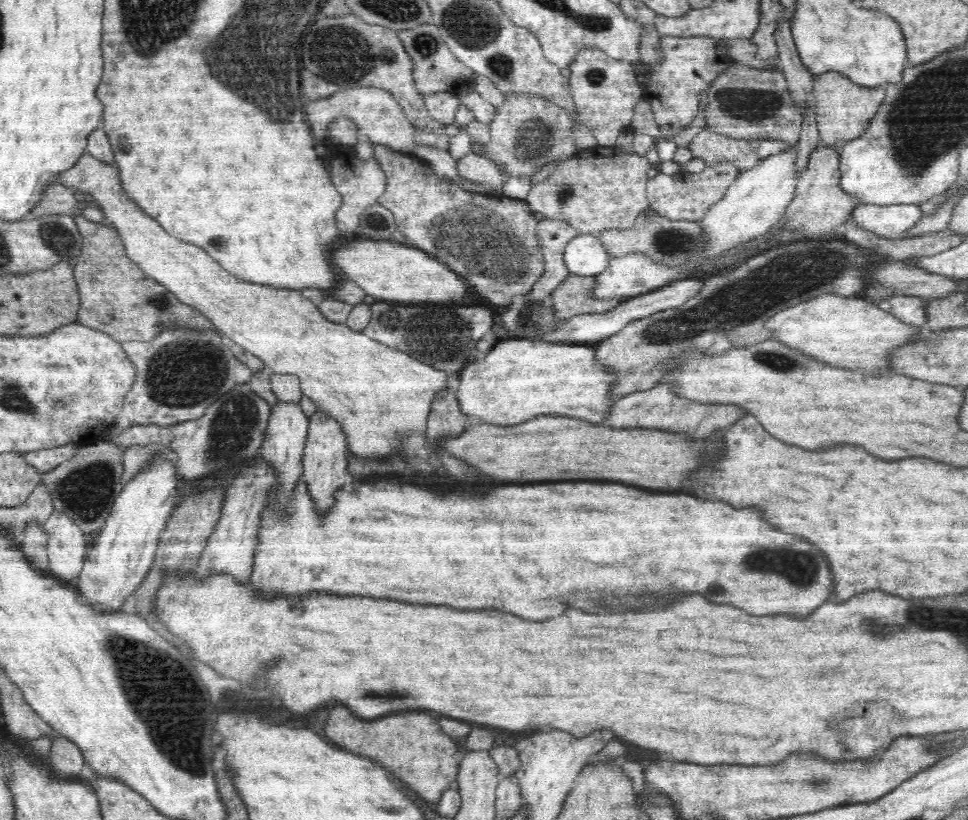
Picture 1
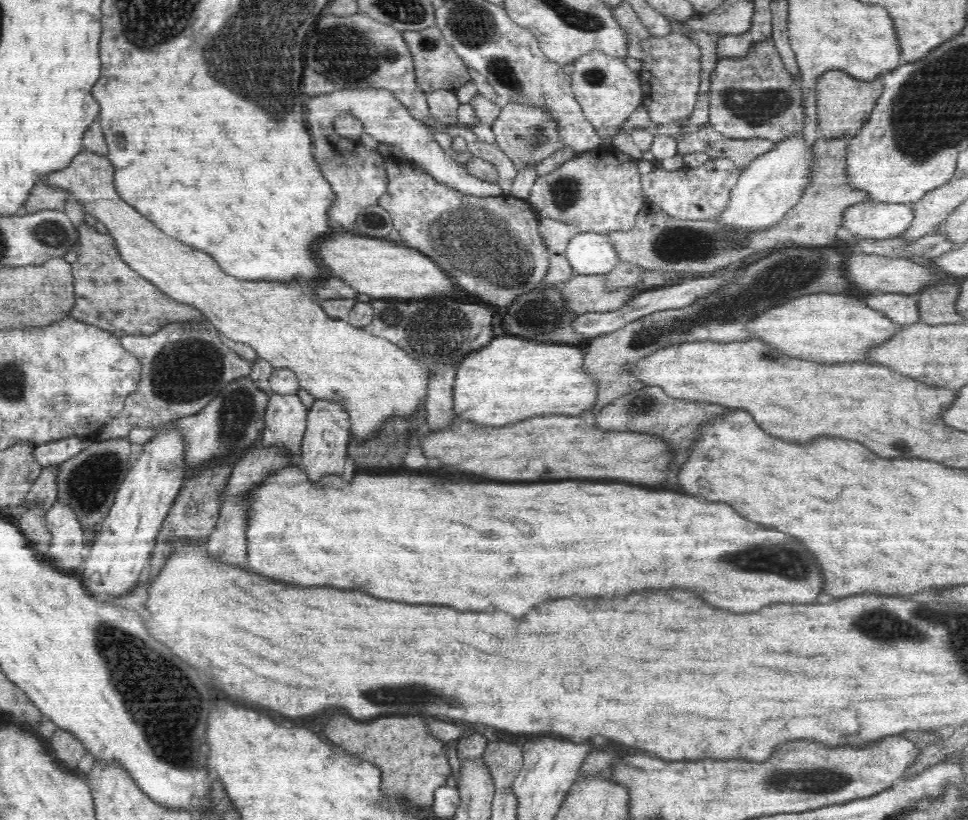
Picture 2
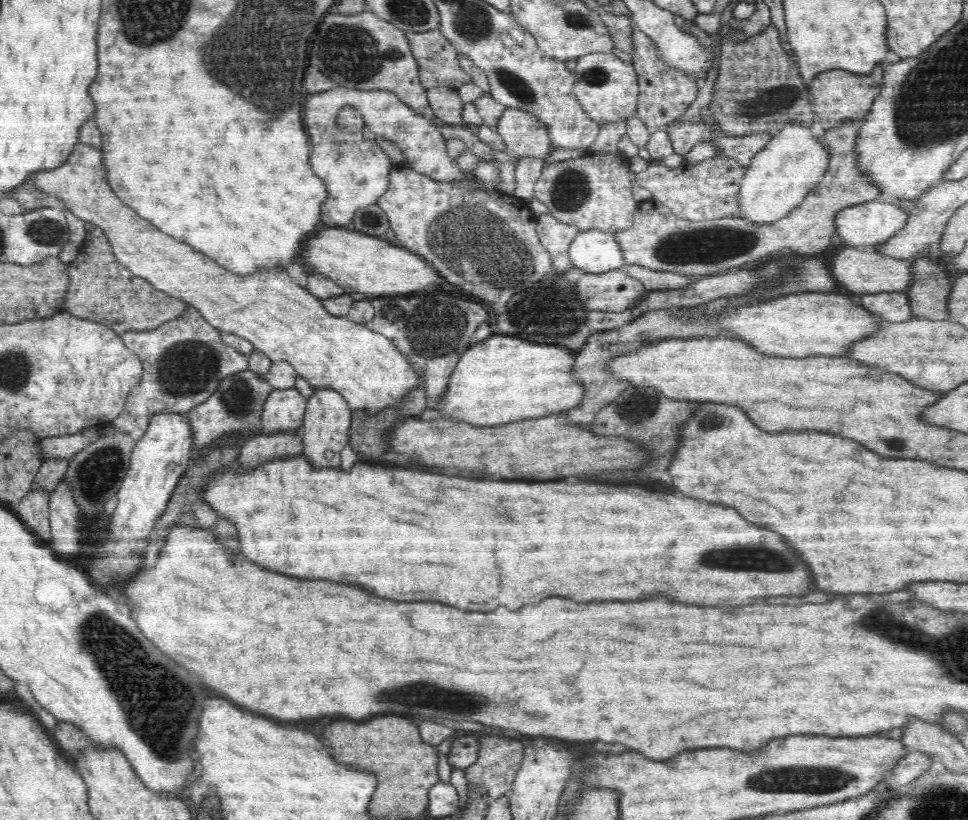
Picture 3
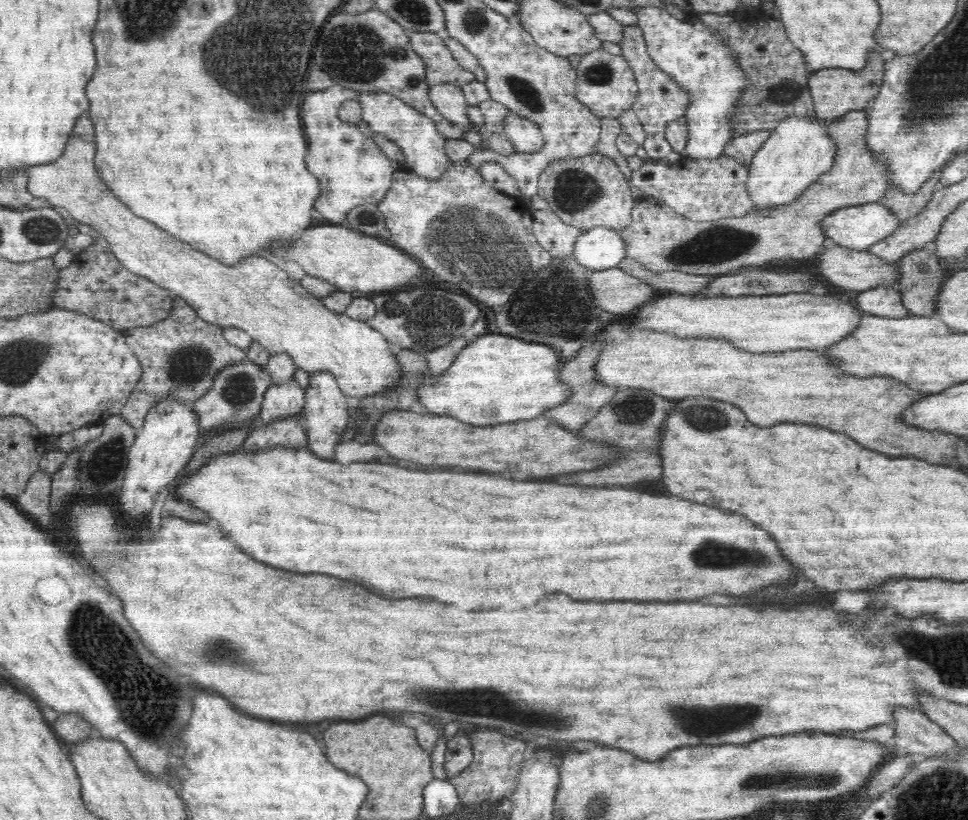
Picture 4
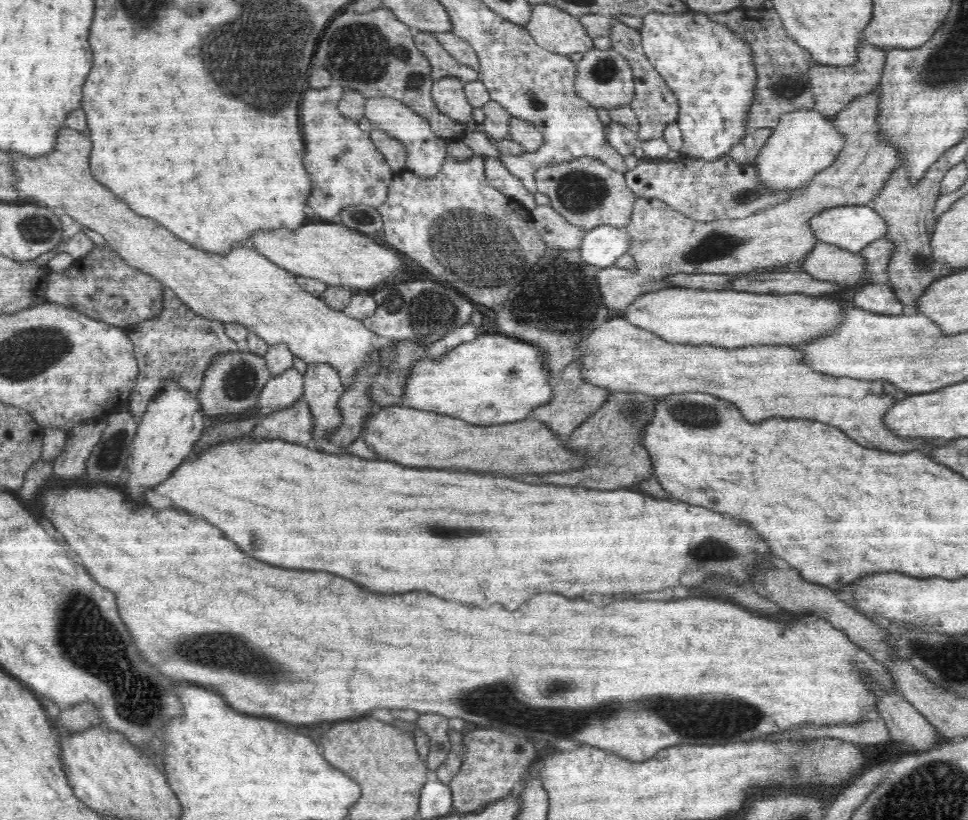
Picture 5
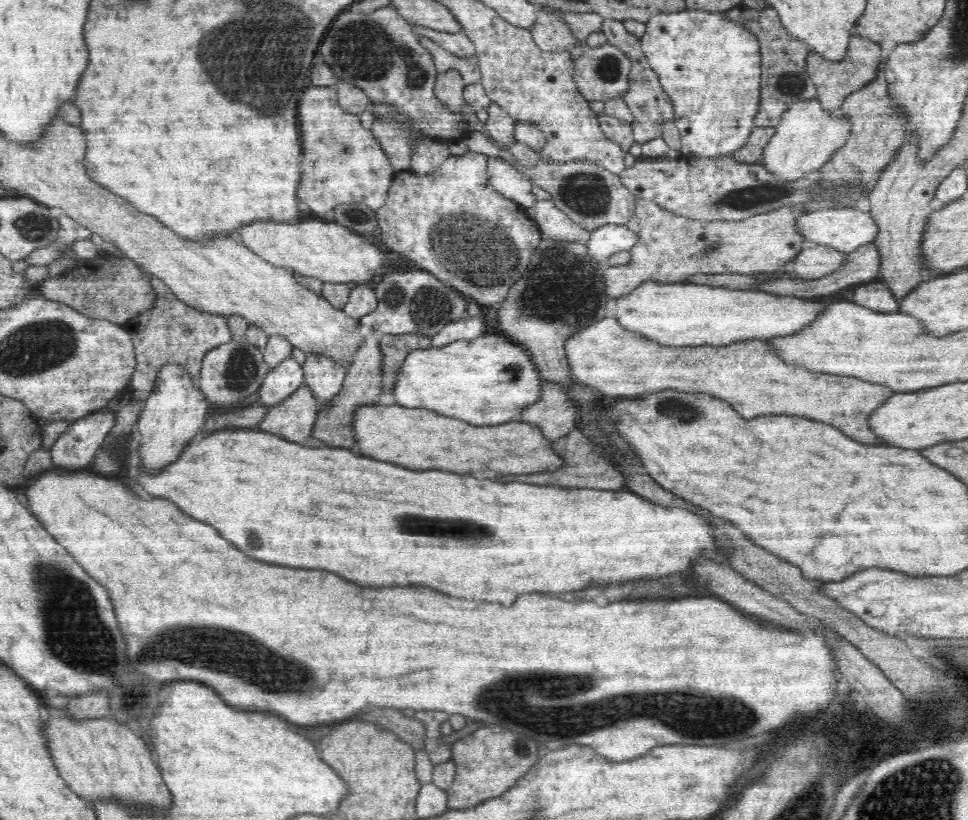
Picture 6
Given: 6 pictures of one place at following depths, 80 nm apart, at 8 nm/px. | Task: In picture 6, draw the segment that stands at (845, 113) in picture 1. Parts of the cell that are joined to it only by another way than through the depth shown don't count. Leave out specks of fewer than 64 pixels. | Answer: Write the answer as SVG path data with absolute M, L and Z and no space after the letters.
M852 35L851 43L848 44L846 58L832 61L820 58L820 55L810 51L807 58L807 73L809 79L815 84L817 99L824 111L836 112L843 105L844 99L855 90L865 87L872 82L879 71L882 63L882 48L866 38Z

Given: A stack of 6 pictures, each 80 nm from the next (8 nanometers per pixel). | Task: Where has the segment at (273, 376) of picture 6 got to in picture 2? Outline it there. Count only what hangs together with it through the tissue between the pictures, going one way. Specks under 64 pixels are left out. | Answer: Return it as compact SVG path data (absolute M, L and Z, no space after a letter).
M274 393L267 402L261 442L264 445L276 445L292 455L290 465L300 465L308 411L297 394L284 396Z

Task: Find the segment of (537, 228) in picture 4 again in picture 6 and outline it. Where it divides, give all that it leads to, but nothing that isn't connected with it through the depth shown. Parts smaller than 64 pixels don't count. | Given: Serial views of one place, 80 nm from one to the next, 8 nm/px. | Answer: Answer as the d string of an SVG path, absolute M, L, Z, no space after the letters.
M552 199L536 201L533 207L542 236L551 240L574 241L577 244L586 244L590 239L590 231L570 220L564 211L554 205Z

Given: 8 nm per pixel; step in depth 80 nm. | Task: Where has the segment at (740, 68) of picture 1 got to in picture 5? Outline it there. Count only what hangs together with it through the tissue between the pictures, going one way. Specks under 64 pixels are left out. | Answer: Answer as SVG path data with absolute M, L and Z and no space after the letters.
M768 5L760 9L740 6L735 8L734 11L712 14L708 15L708 17L710 17L712 21L724 24L724 26L728 27L728 30L732 31L733 35L737 36L742 43L746 43L745 46L749 48L749 56L751 56L756 81L753 86L753 100L744 118L745 128L749 130L764 127L769 129L776 128L782 114L764 114L764 108L762 108L762 106L764 106L766 102L764 102L764 96L762 96L762 94L766 92L766 96L768 96L768 90L774 88L774 84L776 84L778 80L790 78L790 76L782 74L782 62L784 62L784 60L786 60L786 62L790 62L790 58L800 60L800 64L794 64L792 68L802 68L802 76L809 76L809 68L813 66L809 52L792 40L784 30L780 15Z

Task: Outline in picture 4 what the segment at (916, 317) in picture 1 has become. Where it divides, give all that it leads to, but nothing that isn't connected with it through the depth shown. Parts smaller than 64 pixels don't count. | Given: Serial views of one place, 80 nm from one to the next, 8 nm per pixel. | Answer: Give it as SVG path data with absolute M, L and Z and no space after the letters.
M880 286L859 292L856 303L862 312L877 317L899 319L909 315L909 310L903 305L896 287Z

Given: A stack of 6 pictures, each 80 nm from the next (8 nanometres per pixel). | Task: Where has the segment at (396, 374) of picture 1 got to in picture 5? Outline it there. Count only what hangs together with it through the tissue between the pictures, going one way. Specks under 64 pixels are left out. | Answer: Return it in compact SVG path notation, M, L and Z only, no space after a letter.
M68 128L58 134L58 146L52 154L34 159L14 156L16 164L11 167L14 168L16 175L20 176L20 182L16 187L21 192L21 196L44 202L46 207L61 207L66 215L70 215L85 228L99 232L107 245L124 259L130 268L158 280L164 287L174 291L175 296L183 304L205 319L217 320L224 324L240 323L241 326L252 331L252 334L264 339L268 346L282 344L288 347L294 356L299 356L308 366L326 364L332 367L340 377L345 390L356 384L359 371L366 373L372 369L375 374L383 372L380 367L382 359L378 352L389 342L388 339L379 337L361 320L349 317L343 311L330 309L330 306L327 306L319 296L306 292L290 272L257 254L250 246L235 248L228 256L213 255L179 240L166 227L162 227L153 219L137 215L128 203L95 179L90 167L90 150L92 150L90 136Z

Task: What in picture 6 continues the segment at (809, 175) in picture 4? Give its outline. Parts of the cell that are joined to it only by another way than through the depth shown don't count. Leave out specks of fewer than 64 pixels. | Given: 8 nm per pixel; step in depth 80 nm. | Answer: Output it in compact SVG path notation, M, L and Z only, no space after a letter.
M817 98L799 100L781 116L772 138L764 147L760 164L781 182L802 179L804 175L820 170L831 159L834 152L846 142L849 130L848 118L839 111L824 111Z

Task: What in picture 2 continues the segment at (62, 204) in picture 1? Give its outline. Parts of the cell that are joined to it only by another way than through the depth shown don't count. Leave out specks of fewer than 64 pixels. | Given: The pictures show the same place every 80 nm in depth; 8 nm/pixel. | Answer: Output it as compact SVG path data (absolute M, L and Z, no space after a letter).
M38 182L32 187L31 194L28 194L20 214L26 216L43 210L62 210L62 204L68 200L71 200L71 196L67 190Z

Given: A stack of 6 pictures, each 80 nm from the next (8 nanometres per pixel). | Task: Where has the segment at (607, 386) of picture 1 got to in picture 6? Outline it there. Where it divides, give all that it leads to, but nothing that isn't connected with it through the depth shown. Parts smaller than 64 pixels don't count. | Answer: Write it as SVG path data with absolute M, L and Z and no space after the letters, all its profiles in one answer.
M487 334L442 348L416 349L405 356L387 400L404 408L430 409L476 426L499 425L538 402L542 384L534 365L522 346Z

